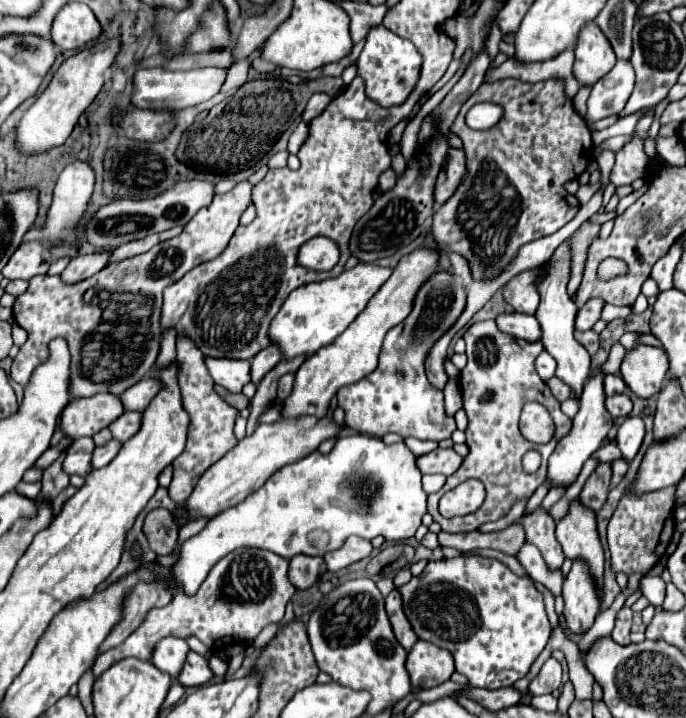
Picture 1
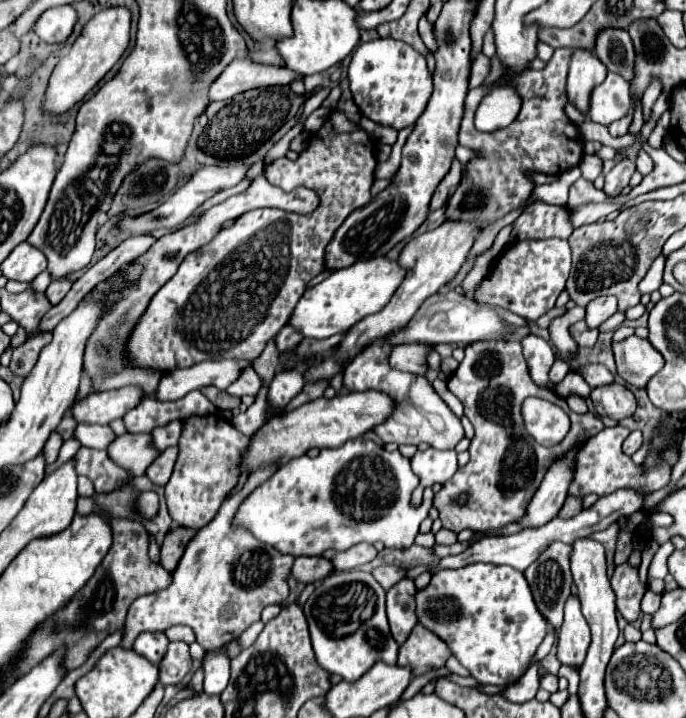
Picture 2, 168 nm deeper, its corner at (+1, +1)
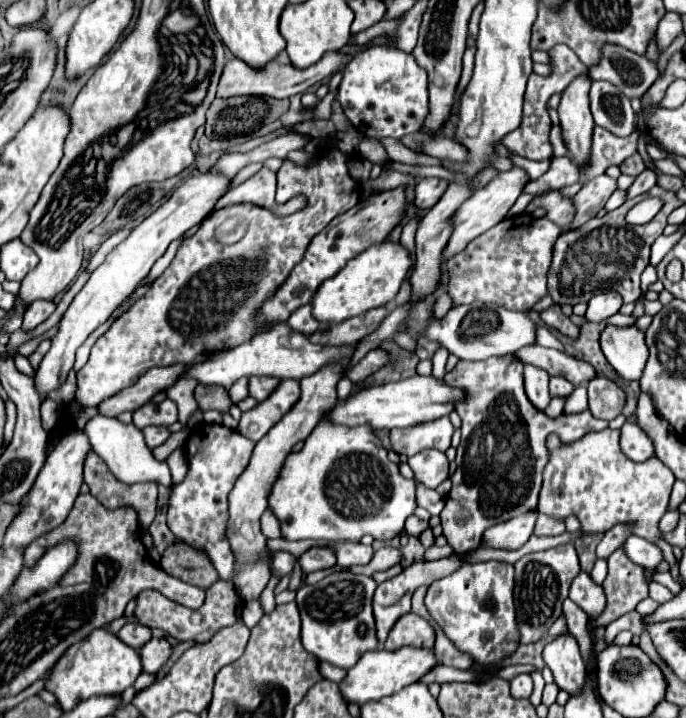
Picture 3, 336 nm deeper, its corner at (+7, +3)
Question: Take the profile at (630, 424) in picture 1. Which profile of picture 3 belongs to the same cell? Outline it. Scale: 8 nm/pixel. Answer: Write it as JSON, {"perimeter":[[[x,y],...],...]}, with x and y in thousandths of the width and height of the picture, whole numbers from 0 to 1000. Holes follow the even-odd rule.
{"perimeter":[[[913,588],[907,593],[904,621],[907,621],[907,630],[921,643],[942,643],[945,638],[953,635],[953,618],[948,607],[927,588]]]}

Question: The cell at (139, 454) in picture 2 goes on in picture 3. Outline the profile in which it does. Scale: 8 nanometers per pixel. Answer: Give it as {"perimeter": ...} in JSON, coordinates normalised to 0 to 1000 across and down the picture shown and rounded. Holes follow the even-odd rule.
{"perimeter":[[[219,593],[219,596],[210,596],[207,602],[210,602],[216,624],[227,624],[227,621],[239,618],[248,607],[248,599],[242,593]]]}

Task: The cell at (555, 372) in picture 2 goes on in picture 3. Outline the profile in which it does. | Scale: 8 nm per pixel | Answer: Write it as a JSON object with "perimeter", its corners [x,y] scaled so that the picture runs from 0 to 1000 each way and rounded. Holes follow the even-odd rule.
{"perimeter":[[[805,524],[802,526],[802,554],[828,554],[837,546],[837,535],[831,535],[825,526]]]}

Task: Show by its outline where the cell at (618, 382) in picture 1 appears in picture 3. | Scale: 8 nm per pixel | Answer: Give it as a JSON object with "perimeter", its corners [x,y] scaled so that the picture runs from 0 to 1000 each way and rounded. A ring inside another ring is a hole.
{"perimeter":[[[790,482],[761,485],[749,493],[749,499],[758,501],[761,507],[790,513],[802,524],[822,524],[837,538],[854,535],[857,529],[863,529],[869,524],[866,513],[857,504],[843,501],[837,496],[828,496],[828,493],[819,493],[819,490],[805,487],[805,485],[790,485]]]}

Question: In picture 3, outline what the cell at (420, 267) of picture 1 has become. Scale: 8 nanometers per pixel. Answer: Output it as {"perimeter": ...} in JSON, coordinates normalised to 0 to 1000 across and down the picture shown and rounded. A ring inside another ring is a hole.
{"perimeter":[[[746,231],[746,237],[741,237],[741,240],[726,240],[726,245],[720,245],[720,251],[714,251],[685,279],[679,279],[679,284],[673,284],[673,290],[662,301],[662,323],[659,323],[659,331],[656,331],[653,343],[650,343],[647,362],[668,354],[673,345],[679,345],[679,340],[685,334],[691,334],[694,329],[708,323],[714,315],[723,315],[726,309],[732,309],[732,304],[738,304],[741,292],[752,281],[752,276],[761,270],[770,251],[773,251],[773,245],[761,234]]]}

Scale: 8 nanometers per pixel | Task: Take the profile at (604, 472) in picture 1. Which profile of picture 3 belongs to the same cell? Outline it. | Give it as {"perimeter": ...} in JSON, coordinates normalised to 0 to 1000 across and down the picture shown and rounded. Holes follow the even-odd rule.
{"perimeter":[[[784,719],[781,733],[778,733],[778,744],[781,747],[813,747],[822,744],[822,730],[813,730],[810,724],[796,724],[796,719]]]}

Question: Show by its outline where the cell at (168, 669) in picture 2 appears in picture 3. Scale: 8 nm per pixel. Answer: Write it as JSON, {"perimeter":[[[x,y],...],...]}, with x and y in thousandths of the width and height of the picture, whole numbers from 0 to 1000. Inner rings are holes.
{"perimeter":[[[219,889],[216,897],[210,897],[210,900],[201,905],[210,936],[227,939],[227,936],[239,928],[239,922],[245,919],[248,903],[251,903],[251,900],[248,900],[239,889]]]}

